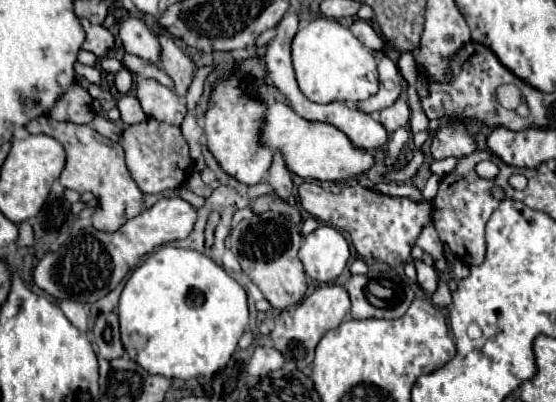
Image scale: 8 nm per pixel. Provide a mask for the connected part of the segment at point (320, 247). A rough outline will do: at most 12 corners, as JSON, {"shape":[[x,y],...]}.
{"shape":[[330,225],[304,239],[300,261],[322,283],[344,271],[348,241]]}

